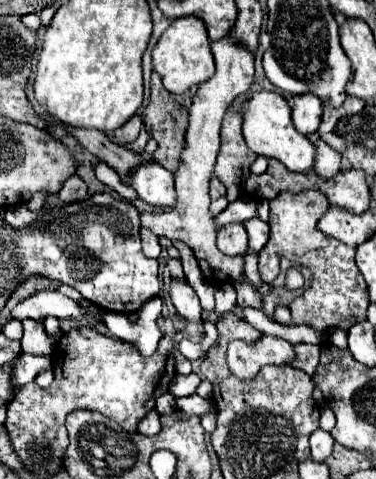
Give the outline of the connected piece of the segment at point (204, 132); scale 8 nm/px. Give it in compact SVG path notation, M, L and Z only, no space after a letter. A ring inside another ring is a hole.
M232 32L226 38L212 42L212 54L216 60L216 74L210 80L202 82L192 98L190 124L188 124L188 132L186 132L186 150L182 152L182 164L180 164L178 172L174 174L178 204L172 210L168 210L166 214L144 212L140 216L140 220L154 234L166 236L170 240L180 240L188 248L192 248L204 278L212 286L230 282L238 290L238 306L260 308L262 306L260 296L256 294L256 290L248 282L242 280L244 260L240 256L224 256L216 248L216 228L212 224L214 216L208 210L208 206L210 206L208 182L210 182L210 174L214 170L216 154L220 148L220 122L222 122L222 116L226 114L226 110L230 108L232 100L250 90L250 86L254 82L254 54L250 54L250 50L246 50L246 46L238 46L238 42L234 42L234 38L232 38Z

